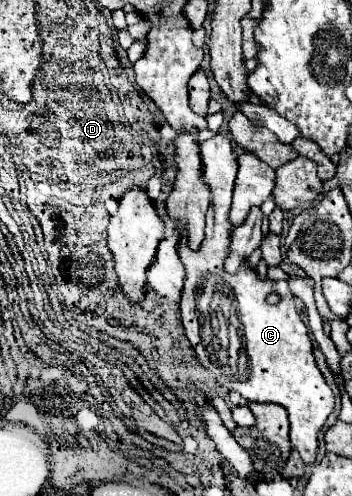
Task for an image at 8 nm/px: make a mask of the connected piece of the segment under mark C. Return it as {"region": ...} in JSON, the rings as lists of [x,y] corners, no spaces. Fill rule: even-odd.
{"region":[[[216,134],[214,138],[202,142],[200,152],[204,162],[204,180],[208,180],[212,202],[206,212],[204,246],[200,250],[188,250],[186,246],[178,248],[180,260],[186,266],[186,282],[180,300],[186,338],[190,340],[196,356],[200,358],[200,354],[206,354],[208,360],[208,354],[214,350],[214,336],[228,336],[228,340],[224,340],[224,348],[228,346],[228,358],[224,362],[214,360],[214,370],[210,372],[226,390],[236,390],[246,400],[276,402],[284,406],[290,418],[290,442],[304,464],[312,464],[318,452],[318,434],[334,410],[334,394],[314,362],[308,328],[294,308],[288,282],[260,280],[248,264],[240,268],[240,274],[228,274],[224,270],[224,254],[228,254],[228,238],[232,232],[228,226],[228,210],[238,162],[226,134]],[[270,292],[282,294],[282,302],[270,306],[266,302],[266,294]],[[236,336],[242,338],[240,346],[234,348],[232,340]]]}

